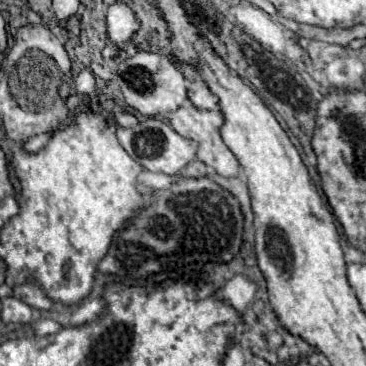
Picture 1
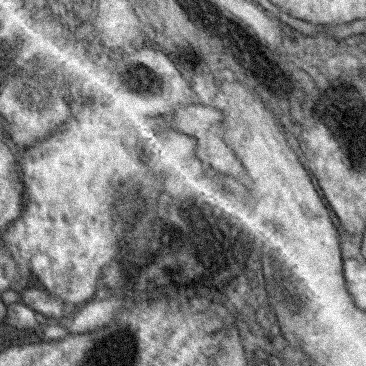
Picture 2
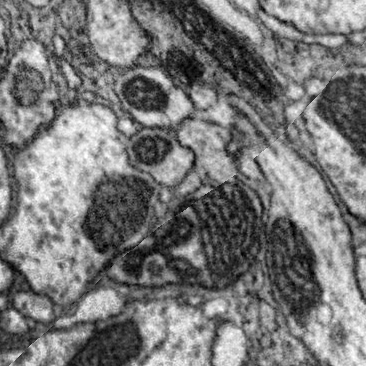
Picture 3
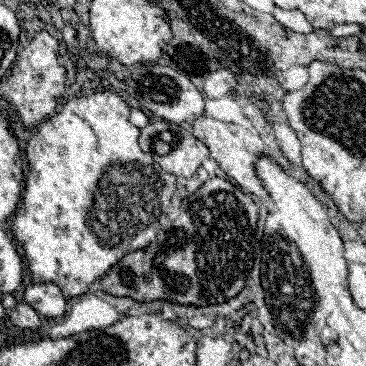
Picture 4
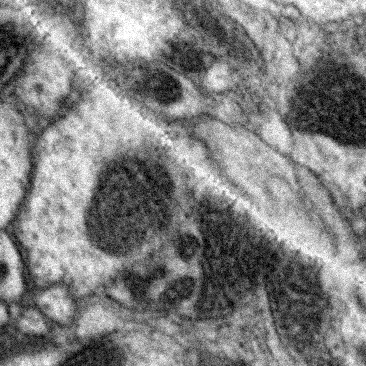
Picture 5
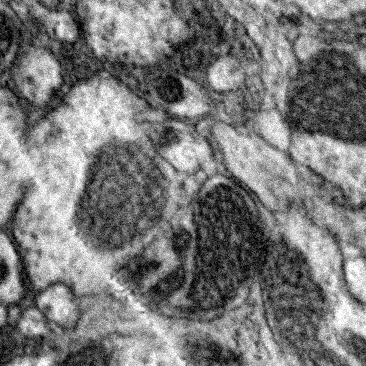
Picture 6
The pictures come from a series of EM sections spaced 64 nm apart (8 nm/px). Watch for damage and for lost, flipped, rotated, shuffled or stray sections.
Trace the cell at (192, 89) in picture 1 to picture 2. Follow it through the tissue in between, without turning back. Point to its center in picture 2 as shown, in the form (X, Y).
(202, 86)

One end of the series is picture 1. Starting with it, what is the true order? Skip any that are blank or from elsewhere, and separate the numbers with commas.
1, 2, 3, 4, 5, 6

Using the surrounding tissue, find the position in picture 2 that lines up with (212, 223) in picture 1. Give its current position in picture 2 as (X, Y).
(216, 227)

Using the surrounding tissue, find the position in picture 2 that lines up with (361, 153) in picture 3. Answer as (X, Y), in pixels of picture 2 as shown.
(349, 157)

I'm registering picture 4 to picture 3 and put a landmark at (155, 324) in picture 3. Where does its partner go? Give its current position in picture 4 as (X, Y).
(147, 332)

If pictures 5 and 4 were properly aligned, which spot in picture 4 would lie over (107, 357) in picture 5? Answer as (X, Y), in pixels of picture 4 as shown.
(103, 353)

